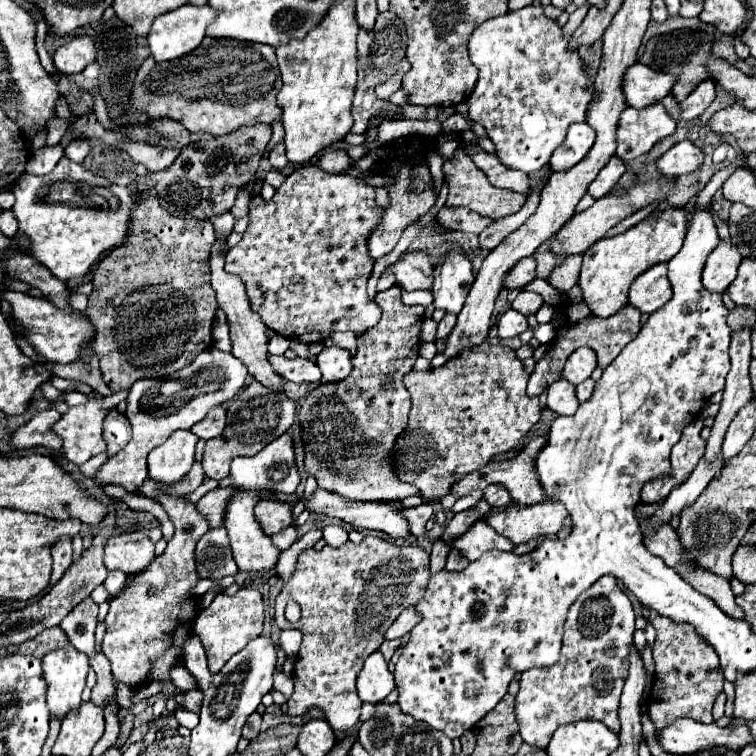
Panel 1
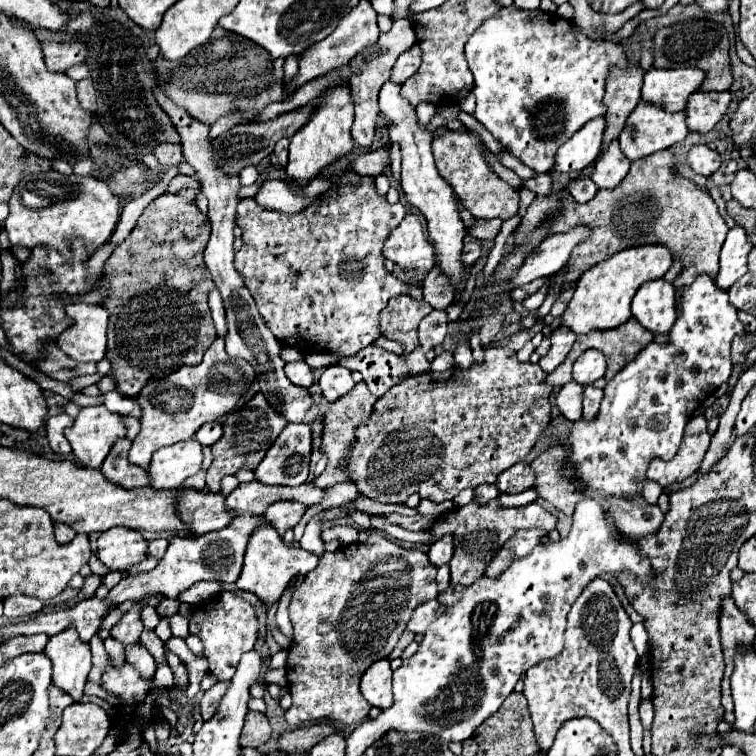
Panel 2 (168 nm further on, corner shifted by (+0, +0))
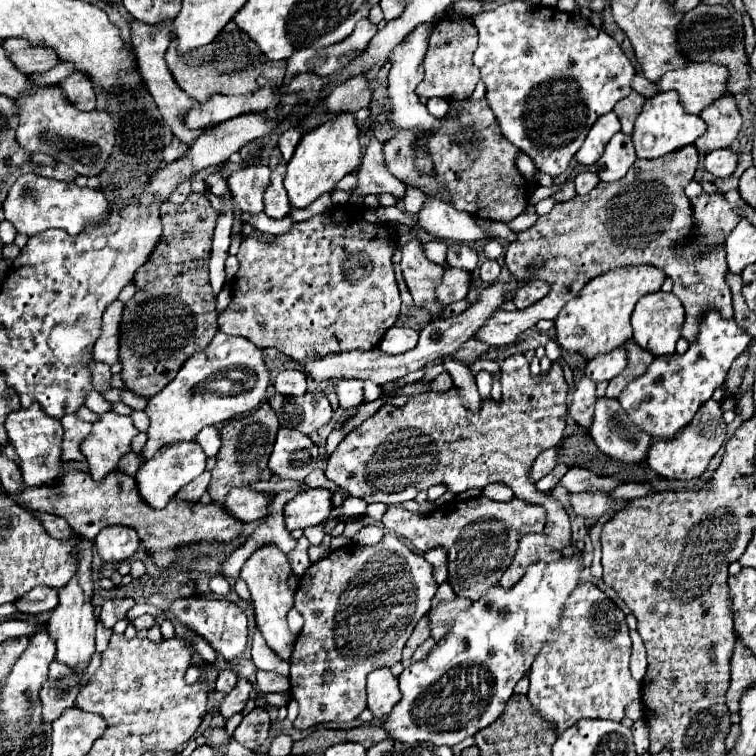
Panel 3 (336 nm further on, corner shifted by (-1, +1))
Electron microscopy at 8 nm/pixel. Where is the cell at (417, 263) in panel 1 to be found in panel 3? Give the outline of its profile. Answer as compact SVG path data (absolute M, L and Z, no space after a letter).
M447 268L441 276L441 282L435 286L435 298L441 306L449 306L451 302L463 300L469 292L471 274L461 268Z

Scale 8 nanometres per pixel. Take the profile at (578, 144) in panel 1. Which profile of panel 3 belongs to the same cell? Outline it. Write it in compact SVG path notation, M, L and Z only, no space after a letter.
M613 112L601 116L589 130L583 146L577 150L575 160L583 166L591 166L597 162L597 158L601 158L607 142L621 130L621 124L617 120L617 116Z

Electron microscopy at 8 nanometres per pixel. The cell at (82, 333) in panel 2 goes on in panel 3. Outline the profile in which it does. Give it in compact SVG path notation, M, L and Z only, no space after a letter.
M115 300L113 304L109 304L103 312L103 324L101 324L101 336L97 338L95 346L93 346L93 360L103 362L103 364L115 364L119 360L119 320L121 320L121 310L123 310L123 302Z

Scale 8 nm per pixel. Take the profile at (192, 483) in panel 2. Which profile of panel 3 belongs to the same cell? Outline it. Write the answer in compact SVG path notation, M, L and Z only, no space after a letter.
M203 472L199 478L195 478L193 482L189 482L189 486L181 488L181 492L179 492L177 496L179 496L181 500L187 500L187 502L195 502L195 500L199 500L199 498L207 492L209 478L211 478L211 474L209 474L209 472Z

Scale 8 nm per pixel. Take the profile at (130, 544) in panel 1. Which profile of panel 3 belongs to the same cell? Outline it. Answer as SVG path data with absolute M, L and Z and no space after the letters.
M129 526L103 528L95 538L97 552L105 562L125 562L137 552L139 542L137 532Z

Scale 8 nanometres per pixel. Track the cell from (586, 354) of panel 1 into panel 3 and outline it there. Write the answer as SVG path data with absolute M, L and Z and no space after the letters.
M617 348L609 354L601 354L593 360L589 360L587 366L585 366L585 376L589 376L595 382L611 380L625 368L625 364L627 364L625 348Z

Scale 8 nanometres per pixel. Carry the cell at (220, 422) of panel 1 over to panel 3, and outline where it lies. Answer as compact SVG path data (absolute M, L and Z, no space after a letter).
M205 426L205 430L201 430L201 434L197 434L195 440L201 444L201 448L207 456L215 456L219 452L221 438L219 438L219 430L215 426Z

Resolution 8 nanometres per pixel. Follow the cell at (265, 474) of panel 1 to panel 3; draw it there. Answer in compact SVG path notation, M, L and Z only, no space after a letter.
M279 428L273 452L269 456L269 470L279 478L303 480L317 464L319 446L295 428Z

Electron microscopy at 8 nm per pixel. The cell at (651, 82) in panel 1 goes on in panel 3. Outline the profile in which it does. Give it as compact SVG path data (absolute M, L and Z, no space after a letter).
M689 64L679 70L665 72L657 82L659 92L675 90L679 94L681 106L689 114L699 114L705 104L713 102L721 94L725 94L727 70L719 64Z

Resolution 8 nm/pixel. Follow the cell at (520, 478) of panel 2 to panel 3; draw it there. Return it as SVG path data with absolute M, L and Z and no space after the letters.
M549 448L549 450L541 452L541 454L535 458L535 462L533 462L531 470L529 470L529 480L533 480L533 482L541 480L541 478L543 478L545 474L549 474L555 466L557 466L557 448Z

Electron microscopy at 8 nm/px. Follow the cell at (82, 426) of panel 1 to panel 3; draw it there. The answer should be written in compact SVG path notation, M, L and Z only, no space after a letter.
M105 412L93 422L91 434L81 442L81 452L87 458L89 474L101 480L105 474L117 470L121 454L131 450L131 438L139 434L129 416Z

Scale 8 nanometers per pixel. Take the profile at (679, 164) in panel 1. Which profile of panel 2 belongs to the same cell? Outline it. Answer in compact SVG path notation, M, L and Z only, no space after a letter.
M696 145L690 155L688 155L688 163L692 165L692 169L700 175L710 177L712 173L716 173L722 165L722 155L706 145Z

